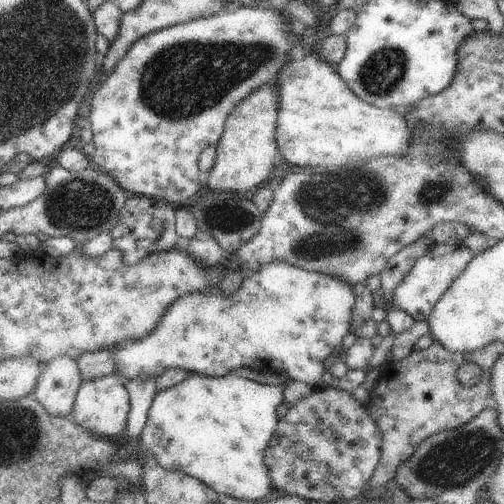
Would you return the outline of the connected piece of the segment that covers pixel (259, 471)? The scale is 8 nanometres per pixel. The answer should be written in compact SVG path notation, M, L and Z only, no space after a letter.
M228 372L224 376L190 375L182 382L159 390L150 405L138 440L129 448L155 457L167 471L179 469L194 477L214 492L235 499L262 502L280 493L273 486L265 464L265 452L277 427L276 407L284 400L284 386L267 386Z

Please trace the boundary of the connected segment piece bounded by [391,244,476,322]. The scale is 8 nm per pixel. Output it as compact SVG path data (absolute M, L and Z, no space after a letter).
M437 245L432 247L422 258L419 258L412 270L399 282L393 292L392 309L403 310L415 321L427 320L429 312L440 300L440 297L452 286L456 278L460 276L463 268L475 257L475 253L465 245Z

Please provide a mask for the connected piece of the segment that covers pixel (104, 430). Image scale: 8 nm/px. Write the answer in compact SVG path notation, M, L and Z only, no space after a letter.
M116 372L93 382L83 382L79 388L75 405L73 406L72 421L85 428L94 436L112 438L122 434L126 426L129 411L129 396L125 382L120 380Z

